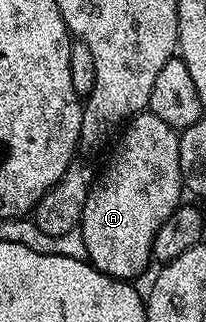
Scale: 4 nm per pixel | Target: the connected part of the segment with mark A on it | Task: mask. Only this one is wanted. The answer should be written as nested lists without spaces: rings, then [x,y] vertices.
[[[147,109],[129,120],[122,133],[118,152],[111,157],[110,164],[102,171],[102,176],[99,179],[95,178],[90,184],[90,192],[84,201],[80,230],[84,241],[84,255],[90,266],[113,279],[133,281],[144,268],[151,266],[156,233],[160,225],[168,221],[168,217],[172,217],[172,213],[183,202],[184,188],[180,177],[180,145],[177,130],[169,127],[160,117]]]

